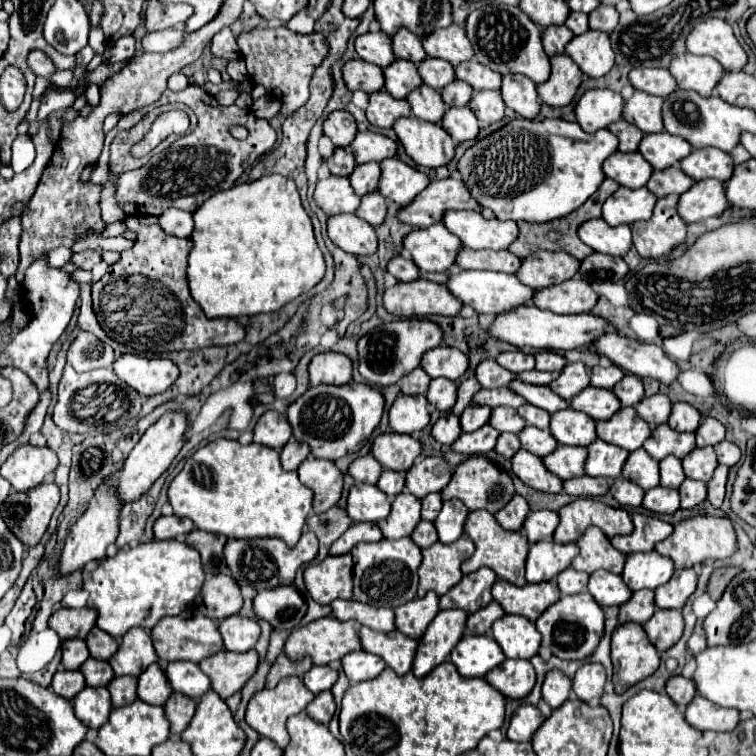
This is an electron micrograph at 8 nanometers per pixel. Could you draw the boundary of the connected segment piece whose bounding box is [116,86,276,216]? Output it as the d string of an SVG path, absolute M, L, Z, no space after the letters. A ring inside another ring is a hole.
M188 86L182 92L164 90L158 102L150 108L162 104L186 104L198 118L198 126L190 136L182 136L172 142L162 154L154 156L144 168L120 174L116 178L116 198L120 208L132 214L156 214L160 216L168 208L180 208L194 212L202 202L206 202L216 192L228 190L240 178L240 174L252 166L262 154L270 152L276 142L276 132L268 120L260 120L248 108L220 106L212 96L208 96L200 86ZM230 126L244 126L248 130L246 140L236 140L230 134Z

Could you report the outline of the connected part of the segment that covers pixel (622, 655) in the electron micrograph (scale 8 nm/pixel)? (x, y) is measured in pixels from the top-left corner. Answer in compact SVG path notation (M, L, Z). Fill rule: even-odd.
M622 624L612 634L612 664L614 692L620 694L656 672L660 652L650 644L640 624Z

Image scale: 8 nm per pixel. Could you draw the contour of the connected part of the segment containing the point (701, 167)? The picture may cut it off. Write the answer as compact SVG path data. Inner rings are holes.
M702 148L702 150L694 150L690 156L686 156L680 162L680 168L694 180L720 180L726 182L730 180L732 172L734 172L734 162L730 158L730 154L716 150L716 148Z

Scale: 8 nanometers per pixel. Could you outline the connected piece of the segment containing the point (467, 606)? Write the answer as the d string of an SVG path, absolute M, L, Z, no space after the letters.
M480 568L472 574L466 574L460 580L460 584L456 584L448 594L440 598L440 608L442 610L460 608L468 614L478 612L492 600L490 588L494 582L496 582L496 574L490 568Z

